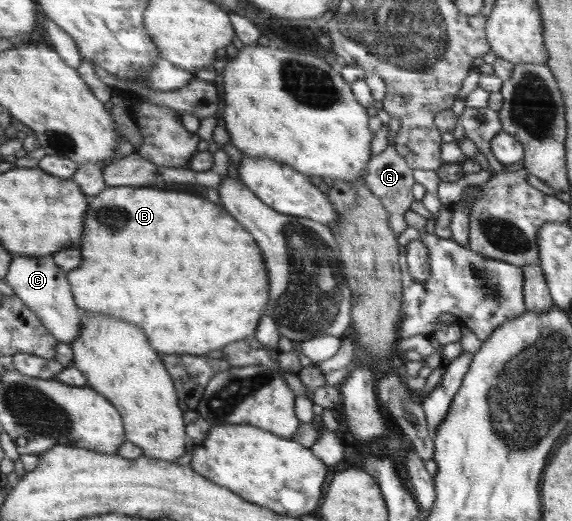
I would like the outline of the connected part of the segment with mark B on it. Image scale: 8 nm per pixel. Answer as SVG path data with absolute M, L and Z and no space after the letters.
M119 186L107 187L99 195L91 198L91 209L87 213L89 217L89 229L86 230L87 241L83 241L82 248L85 261L79 269L70 271L70 282L73 285L76 301L80 308L86 312L101 312L115 317L123 317L127 321L135 321L137 325L143 325L147 333L151 333L151 341L155 341L155 349L163 353L193 353L193 355L205 355L215 349L223 349L225 345L245 339L247 335L253 335L259 319L266 313L267 301L269 301L269 275L265 269L265 261L261 255L261 249L251 237L247 229L243 229L221 205L201 197L191 195L185 191L163 191L153 186Z

